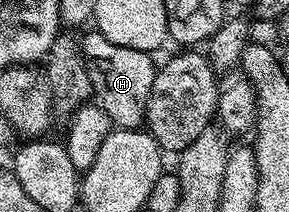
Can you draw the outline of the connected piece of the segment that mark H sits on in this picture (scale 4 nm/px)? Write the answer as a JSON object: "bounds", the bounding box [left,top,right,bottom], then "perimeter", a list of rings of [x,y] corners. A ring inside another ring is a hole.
{"bounds":[82,31,158,129],"perimeter":[[[91,31],[82,37],[82,57],[86,62],[92,79],[95,100],[104,109],[111,124],[117,129],[140,129],[145,124],[144,112],[150,99],[150,91],[154,87],[154,79],[158,72],[157,62],[152,62],[153,54],[142,50],[132,50],[130,47],[119,46],[106,39],[106,35]]]}

